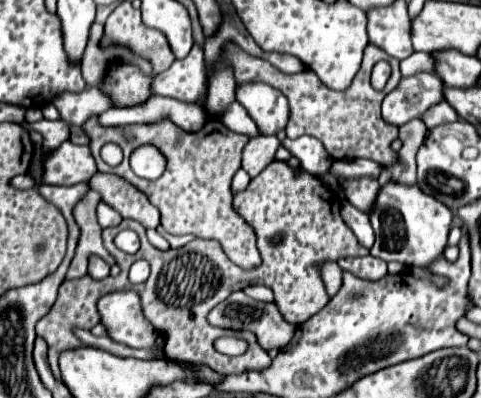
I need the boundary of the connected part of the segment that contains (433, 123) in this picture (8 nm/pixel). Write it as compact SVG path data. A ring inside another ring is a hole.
M439 101L435 103L431 109L427 109L427 113L421 115L423 123L431 129L431 127L437 127L441 123L449 123L449 121L457 121L457 113L455 109L451 109L451 105L447 105L447 101Z

